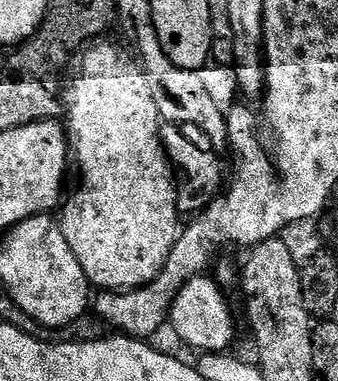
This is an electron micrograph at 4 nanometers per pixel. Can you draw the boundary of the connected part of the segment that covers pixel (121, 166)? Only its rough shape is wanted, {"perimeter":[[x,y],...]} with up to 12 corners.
{"perimeter":[[85,48],[66,89],[84,182],[58,220],[89,286],[140,289],[182,228],[154,91]]}

